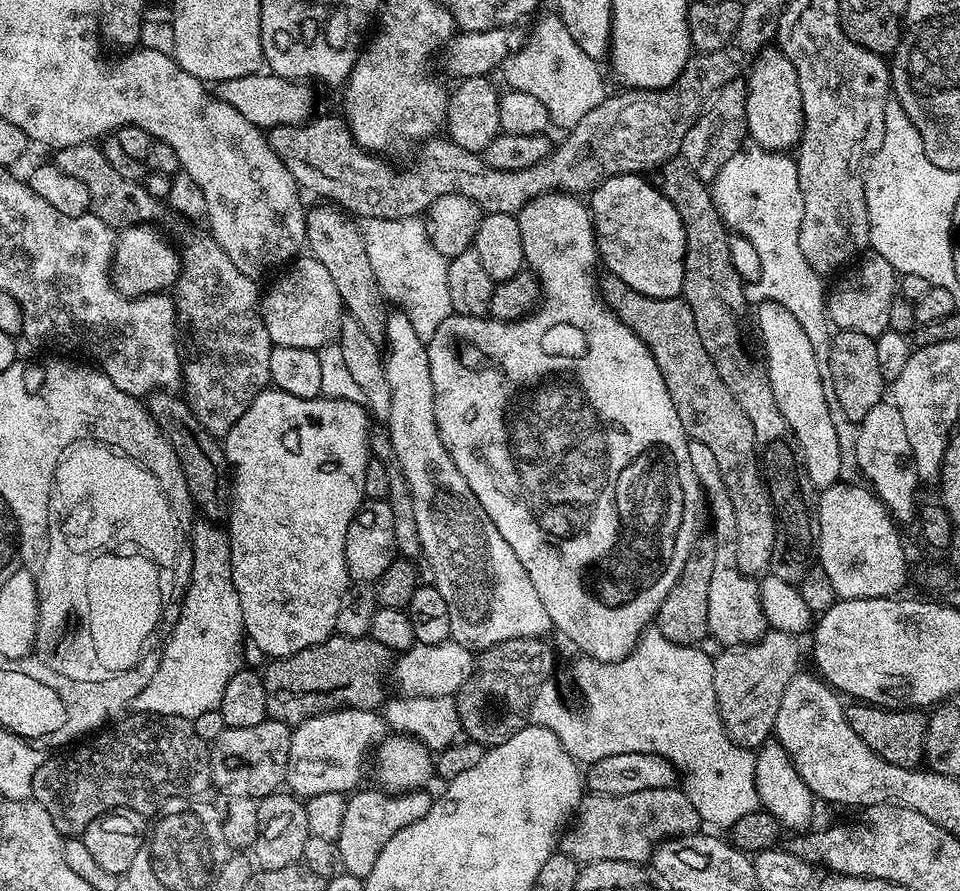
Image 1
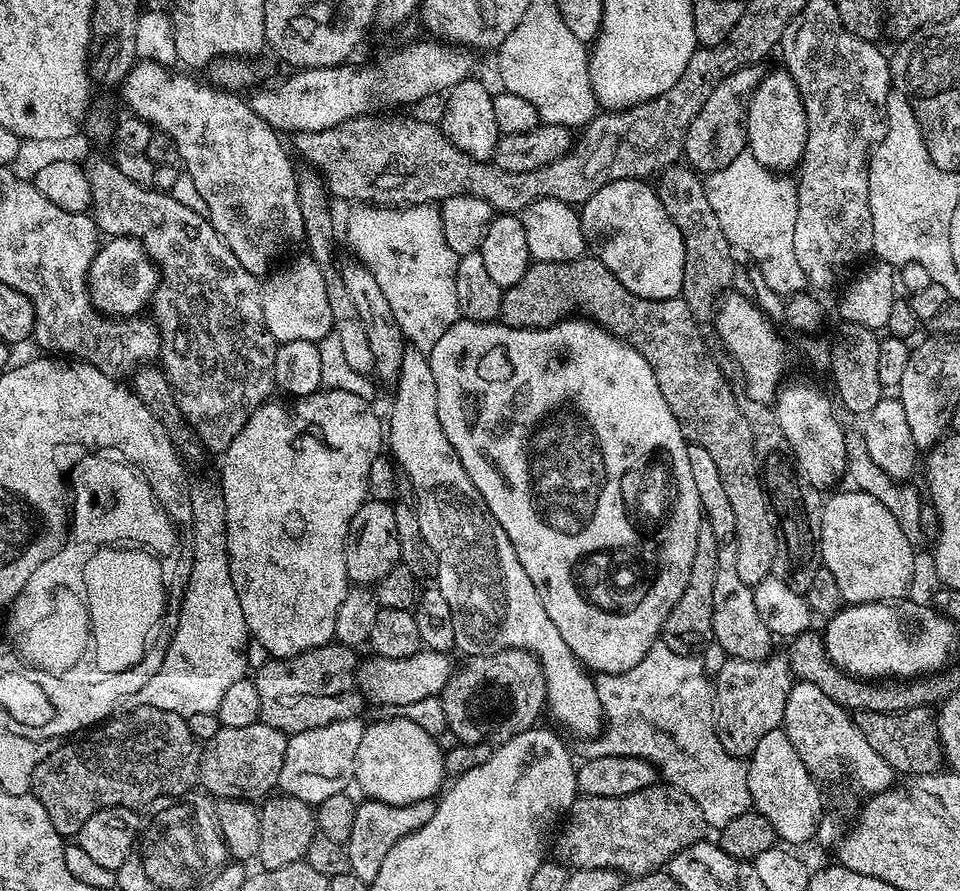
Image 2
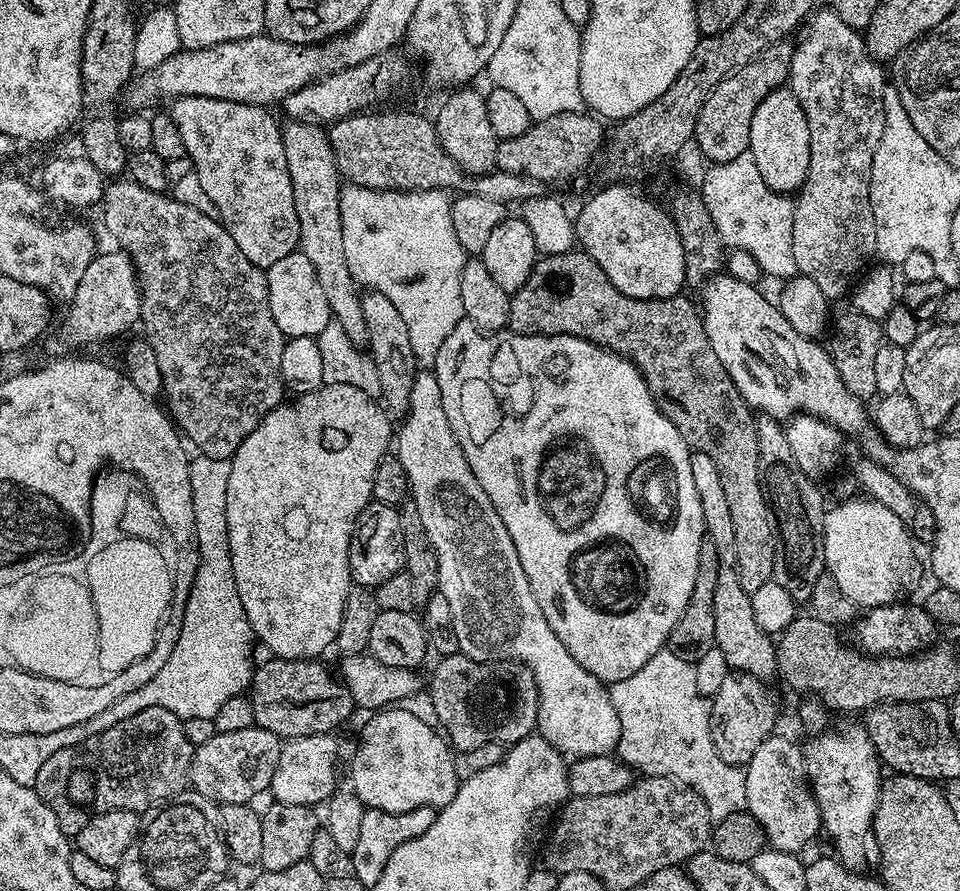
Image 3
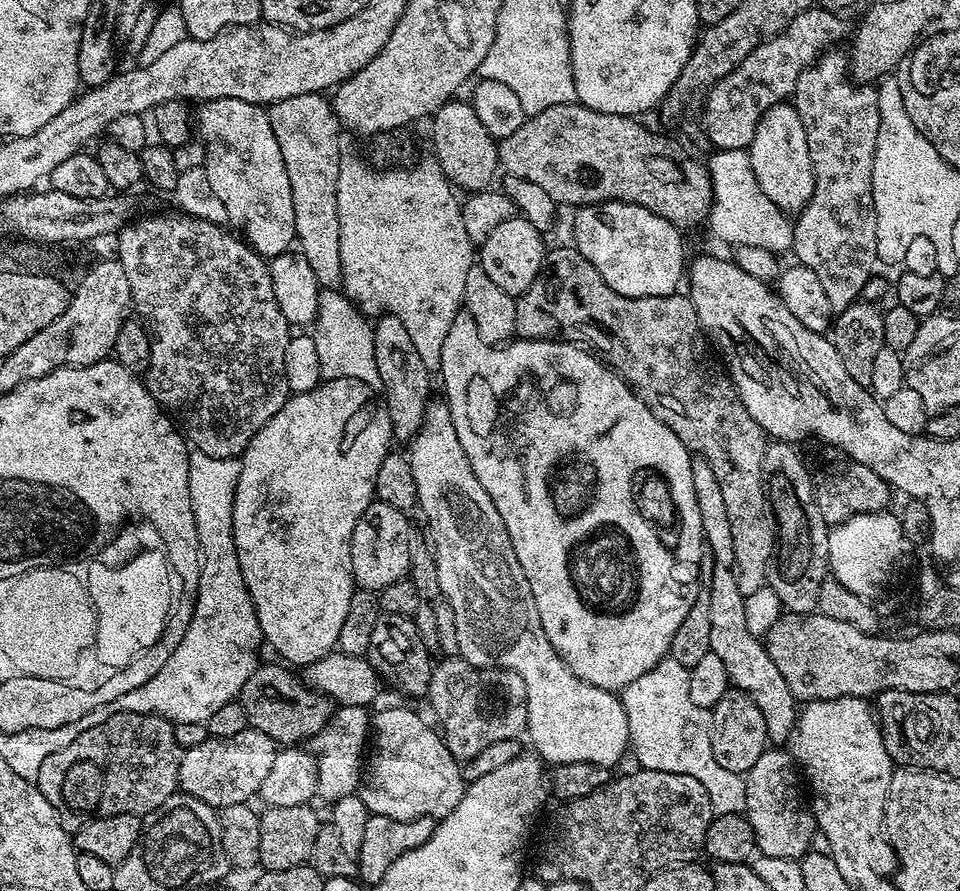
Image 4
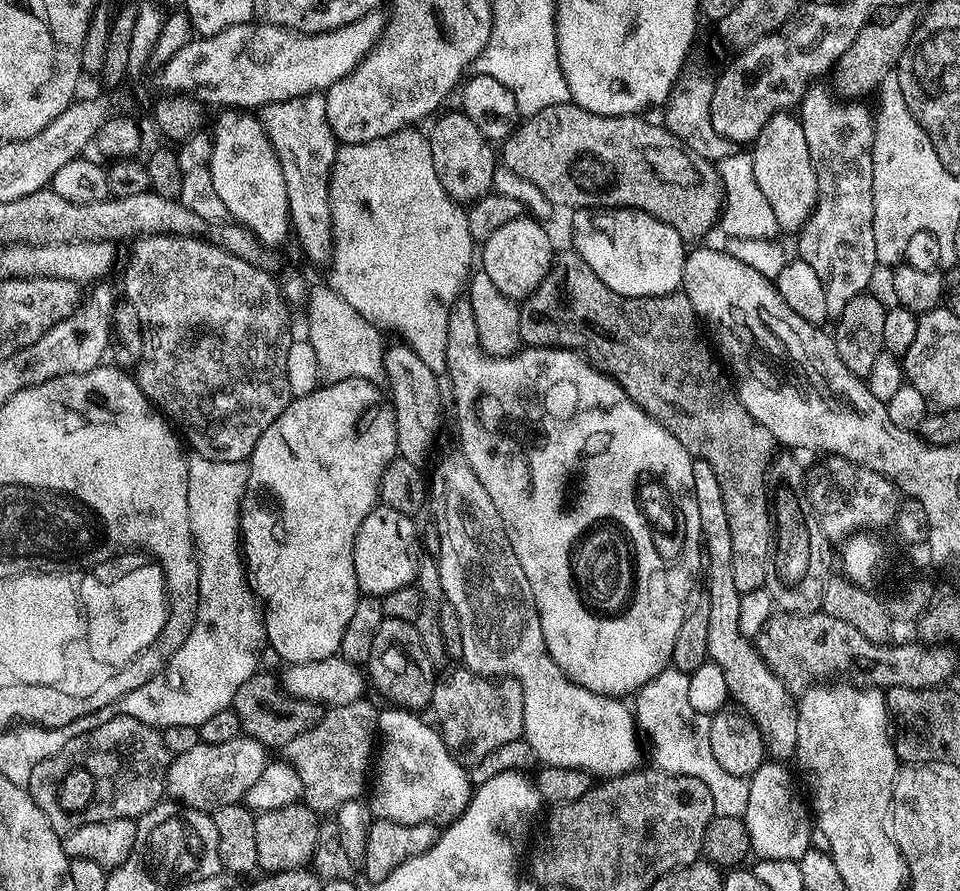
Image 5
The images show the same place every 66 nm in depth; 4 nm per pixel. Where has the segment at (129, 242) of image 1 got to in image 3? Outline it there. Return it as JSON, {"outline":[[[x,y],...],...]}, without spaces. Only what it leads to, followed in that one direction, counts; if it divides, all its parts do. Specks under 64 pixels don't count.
{"outline":[[[115,251],[97,254],[90,266],[86,266],[82,282],[78,282],[78,290],[70,301],[72,309],[60,328],[60,336],[68,348],[88,348],[112,340],[140,320],[140,281],[136,279],[136,267],[127,252]]]}

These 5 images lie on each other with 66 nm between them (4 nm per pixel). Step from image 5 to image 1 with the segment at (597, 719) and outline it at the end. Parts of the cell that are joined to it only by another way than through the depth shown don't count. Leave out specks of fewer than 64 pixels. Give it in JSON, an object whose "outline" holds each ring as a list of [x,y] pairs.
{"outline":[[[399,310],[389,315],[384,340],[384,369],[386,378],[390,378],[390,414],[386,421],[386,431],[398,454],[398,462],[402,462],[404,477],[414,498],[418,537],[423,540],[423,551],[432,563],[431,579],[442,598],[446,598],[446,606],[450,606],[452,639],[467,648],[483,650],[514,638],[547,637],[547,632],[553,631],[550,614],[546,614],[546,606],[542,606],[542,598],[538,598],[538,590],[534,590],[534,582],[530,582],[526,566],[518,562],[518,554],[510,550],[506,538],[498,534],[498,526],[490,522],[490,514],[482,510],[482,502],[478,502],[474,490],[470,490],[466,478],[462,478],[458,466],[454,466],[454,458],[450,458],[438,434],[438,422],[434,418],[434,382],[430,379],[427,343],[418,338],[418,330],[414,330],[410,318]]]}

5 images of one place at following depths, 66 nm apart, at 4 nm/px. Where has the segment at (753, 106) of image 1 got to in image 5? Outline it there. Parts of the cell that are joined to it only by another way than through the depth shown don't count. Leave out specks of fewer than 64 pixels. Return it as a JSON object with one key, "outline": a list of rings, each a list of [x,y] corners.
{"outline":[[[788,112],[772,116],[756,136],[750,155],[754,162],[754,182],[758,182],[758,190],[762,190],[766,202],[770,202],[778,226],[785,233],[799,233],[812,217],[818,198],[818,178],[810,162],[810,146],[806,146],[806,134],[799,119]]]}

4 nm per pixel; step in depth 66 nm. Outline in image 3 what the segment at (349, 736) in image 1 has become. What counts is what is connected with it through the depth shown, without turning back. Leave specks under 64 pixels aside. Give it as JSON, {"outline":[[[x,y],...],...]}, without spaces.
{"outline":[[[323,732],[287,741],[280,750],[278,770],[274,770],[270,789],[271,799],[278,804],[294,806],[323,805],[338,788],[336,759],[340,756],[340,744],[336,738],[335,735]]]}

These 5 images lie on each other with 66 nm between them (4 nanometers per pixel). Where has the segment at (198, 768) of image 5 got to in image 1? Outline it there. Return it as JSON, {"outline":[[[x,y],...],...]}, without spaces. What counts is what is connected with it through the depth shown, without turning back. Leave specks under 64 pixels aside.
{"outline":[[[271,718],[258,726],[225,726],[222,734],[210,744],[210,774],[220,792],[263,798],[277,791],[285,783],[290,762],[292,728]]]}

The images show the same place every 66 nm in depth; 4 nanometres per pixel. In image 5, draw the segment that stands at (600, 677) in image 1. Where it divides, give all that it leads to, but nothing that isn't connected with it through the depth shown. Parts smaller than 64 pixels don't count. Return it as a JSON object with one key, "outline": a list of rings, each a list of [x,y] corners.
{"outline":[[[669,666],[635,693],[634,715],[639,731],[652,739],[655,767],[675,776],[689,776],[698,778],[698,782],[706,782],[706,786],[710,786],[710,795],[714,797],[716,815],[743,817],[746,802],[750,799],[748,780],[743,776],[726,774],[726,770],[718,766],[714,750],[710,750],[712,716],[700,714],[690,706],[688,679],[689,673]]]}

